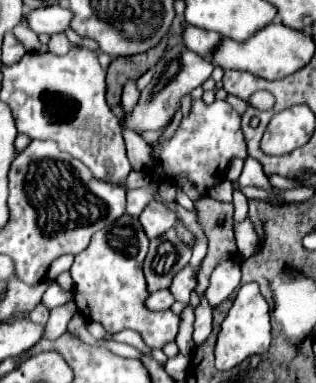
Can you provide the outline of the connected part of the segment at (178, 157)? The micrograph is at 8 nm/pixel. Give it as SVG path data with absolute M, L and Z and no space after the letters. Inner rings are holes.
M203 100L193 102L191 114L181 120L175 136L165 144L153 144L155 174L167 176L169 172L183 172L199 188L201 194L207 194L213 186L225 180L227 164L231 158L245 158L247 144L241 132L241 116L223 100L205 104Z

